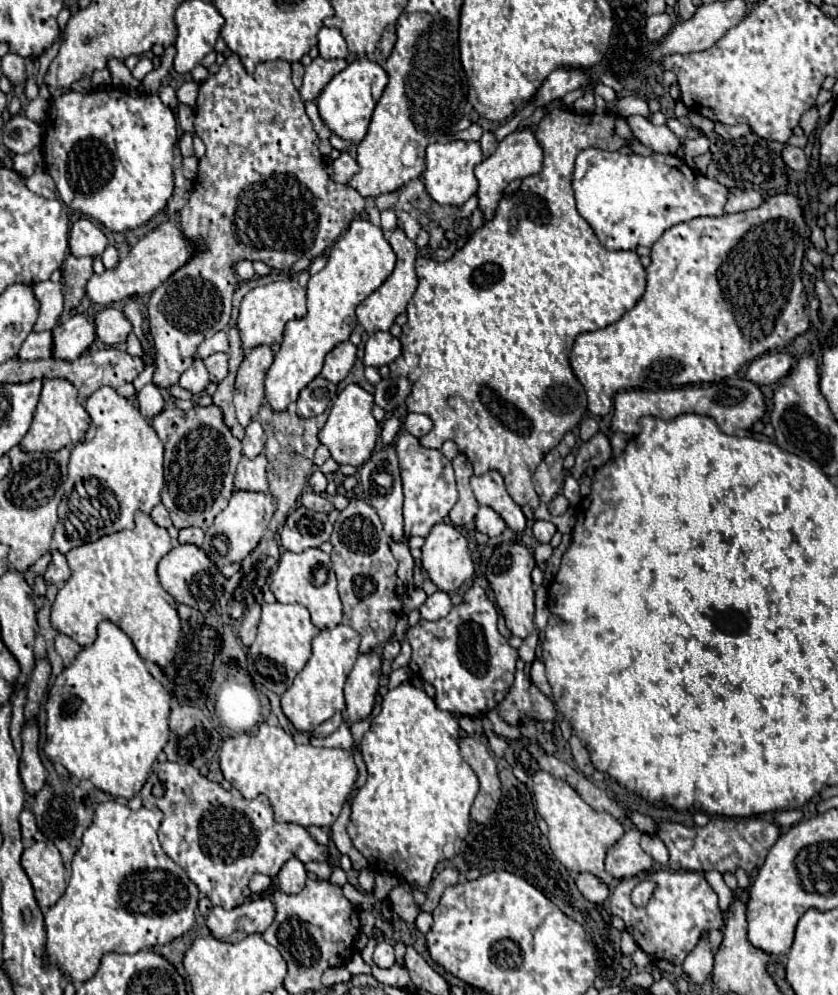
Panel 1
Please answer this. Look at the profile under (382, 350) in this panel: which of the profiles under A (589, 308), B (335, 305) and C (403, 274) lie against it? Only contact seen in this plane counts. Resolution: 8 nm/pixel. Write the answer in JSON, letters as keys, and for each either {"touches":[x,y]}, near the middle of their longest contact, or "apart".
{"A":{"touches":[400,352]},"B":"apart","C":{"touches":[378,331]}}

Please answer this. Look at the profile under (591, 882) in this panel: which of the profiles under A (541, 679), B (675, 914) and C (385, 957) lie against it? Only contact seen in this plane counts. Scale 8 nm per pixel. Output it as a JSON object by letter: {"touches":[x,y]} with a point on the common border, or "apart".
{"A":"apart","B":{"touches":[609,896]},"C":"apart"}

